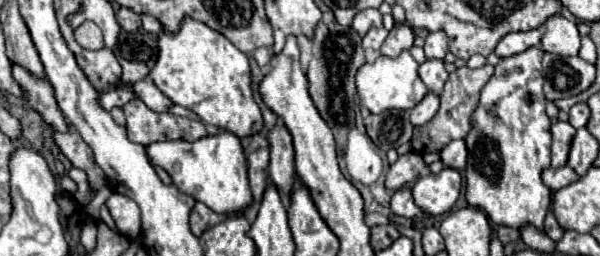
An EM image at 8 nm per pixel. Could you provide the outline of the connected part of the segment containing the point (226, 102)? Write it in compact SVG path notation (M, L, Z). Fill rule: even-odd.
M184 18L176 34L160 34L158 48L158 62L150 78L174 104L192 110L202 122L224 128L238 138L254 136L264 128L262 112L252 98L248 56L226 36L202 22Z

